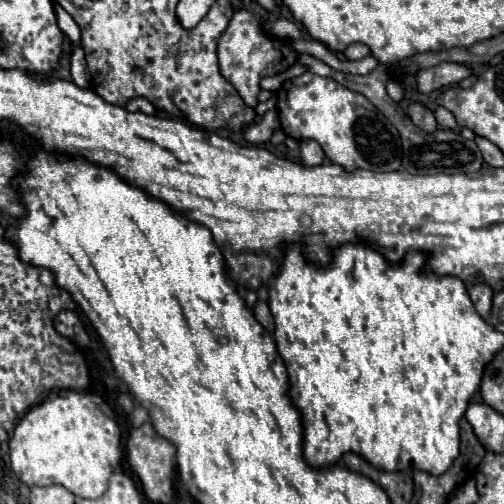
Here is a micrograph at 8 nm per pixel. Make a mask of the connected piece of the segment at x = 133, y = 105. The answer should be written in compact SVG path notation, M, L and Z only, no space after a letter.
M142 97L132 99L132 101L126 105L126 109L128 109L128 111L132 111L132 113L136 113L136 111L142 111L142 113L148 113L148 115L156 113L156 109L154 109L146 99L142 99Z

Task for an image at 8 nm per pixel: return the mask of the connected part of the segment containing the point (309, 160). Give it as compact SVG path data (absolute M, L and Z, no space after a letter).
M312 139L300 141L300 155L302 155L302 163L304 163L306 167L324 163L324 151L322 151L320 145L318 145L316 141L312 141Z

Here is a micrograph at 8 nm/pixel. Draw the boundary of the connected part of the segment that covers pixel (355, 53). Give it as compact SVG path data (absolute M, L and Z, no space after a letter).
M360 43L350 45L344 52L345 57L352 61L362 59L368 54L370 54L369 48Z

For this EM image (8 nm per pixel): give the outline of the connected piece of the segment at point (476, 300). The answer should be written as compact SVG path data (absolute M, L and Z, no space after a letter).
M480 283L480 285L470 287L468 293L470 293L470 299L472 299L478 315L480 315L482 319L488 319L490 309L492 309L492 289L490 289L488 285Z

